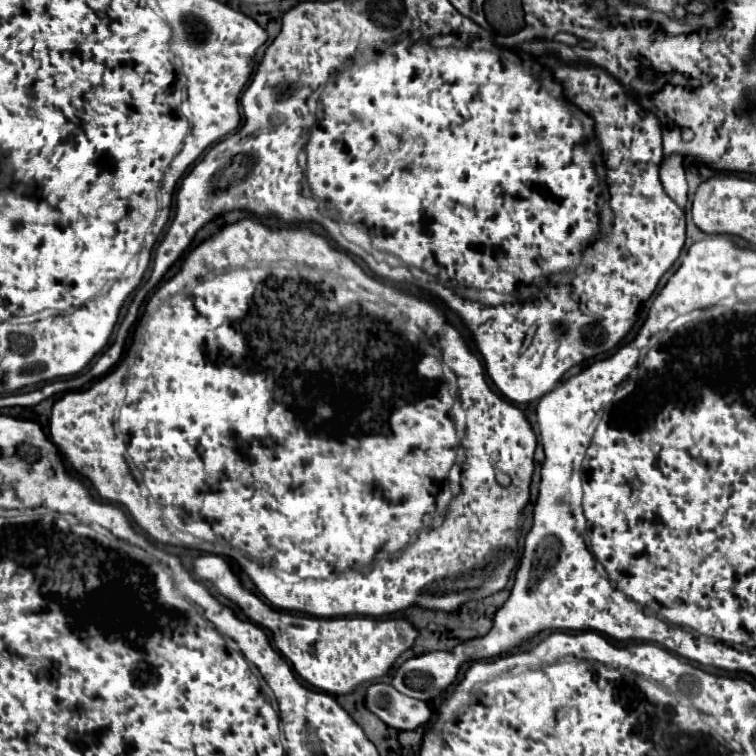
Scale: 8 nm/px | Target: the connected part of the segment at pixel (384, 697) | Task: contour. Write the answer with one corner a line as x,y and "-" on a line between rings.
372,683
366,689
364,705
384,723
396,729
416,729
430,719
430,709
424,701
402,695
392,685

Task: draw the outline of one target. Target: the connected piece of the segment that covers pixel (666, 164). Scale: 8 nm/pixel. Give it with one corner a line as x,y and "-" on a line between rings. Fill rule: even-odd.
672,155
672,157
666,157
662,161
660,179
662,179
662,185
664,185
666,193
684,209
684,205
688,201
688,197
686,197
688,185
686,185
686,175
684,175
680,155

